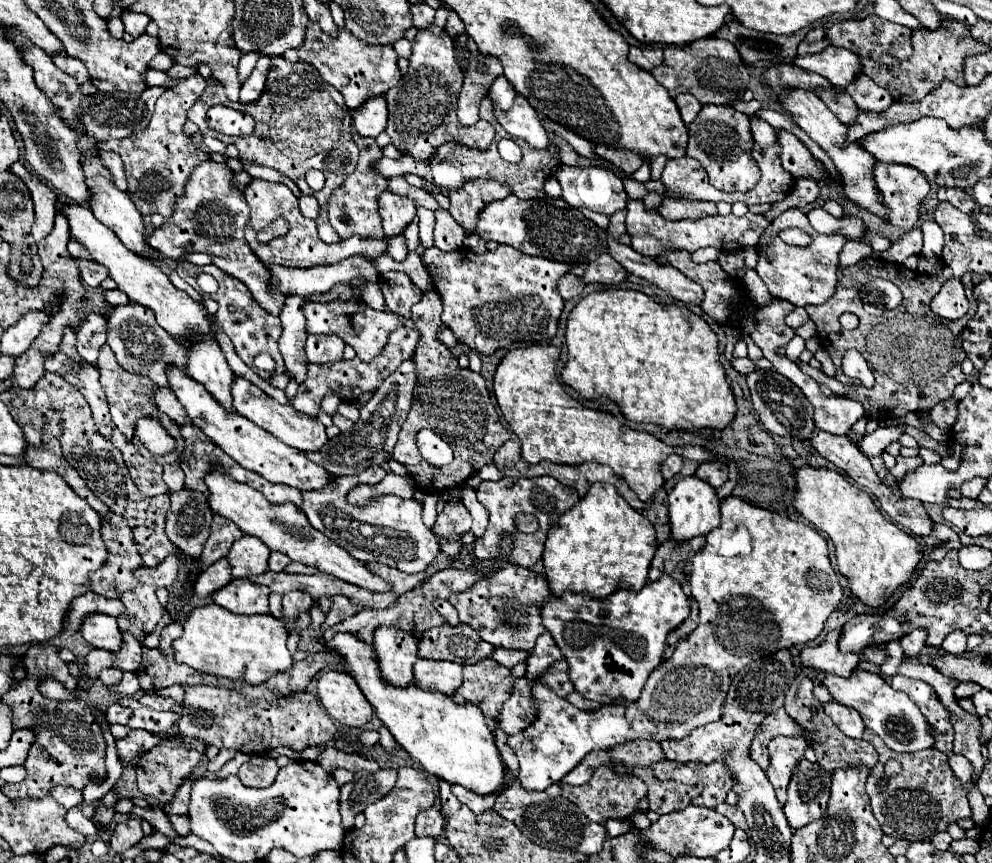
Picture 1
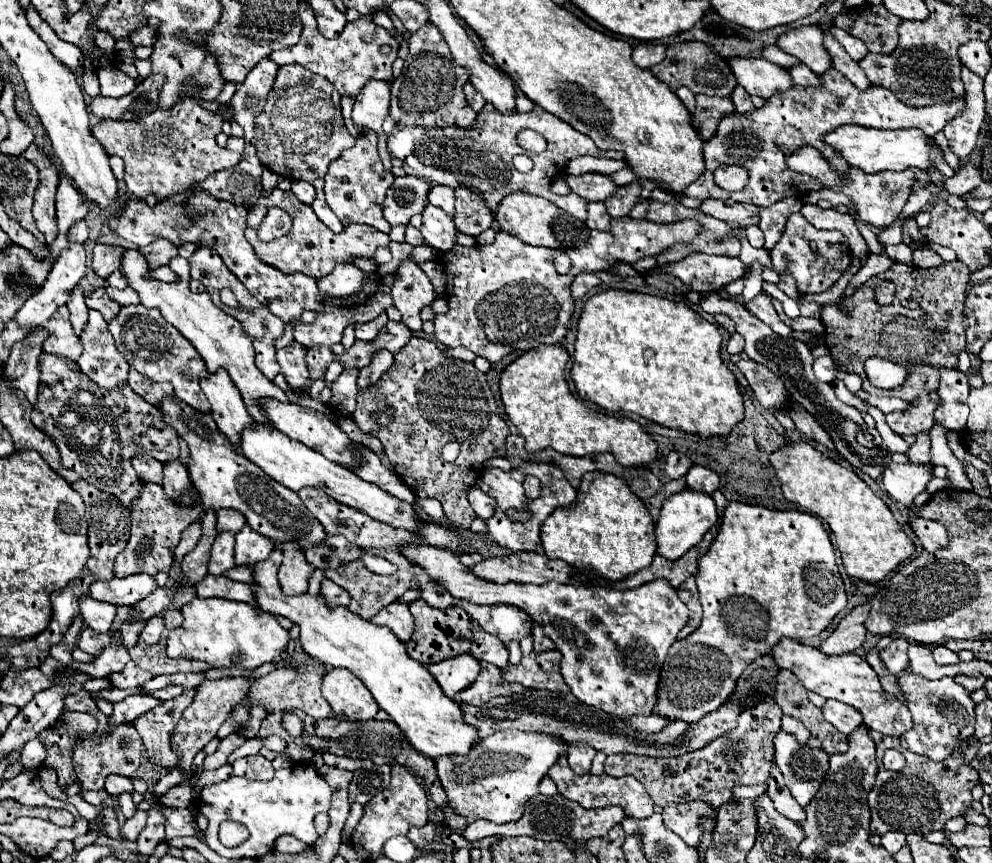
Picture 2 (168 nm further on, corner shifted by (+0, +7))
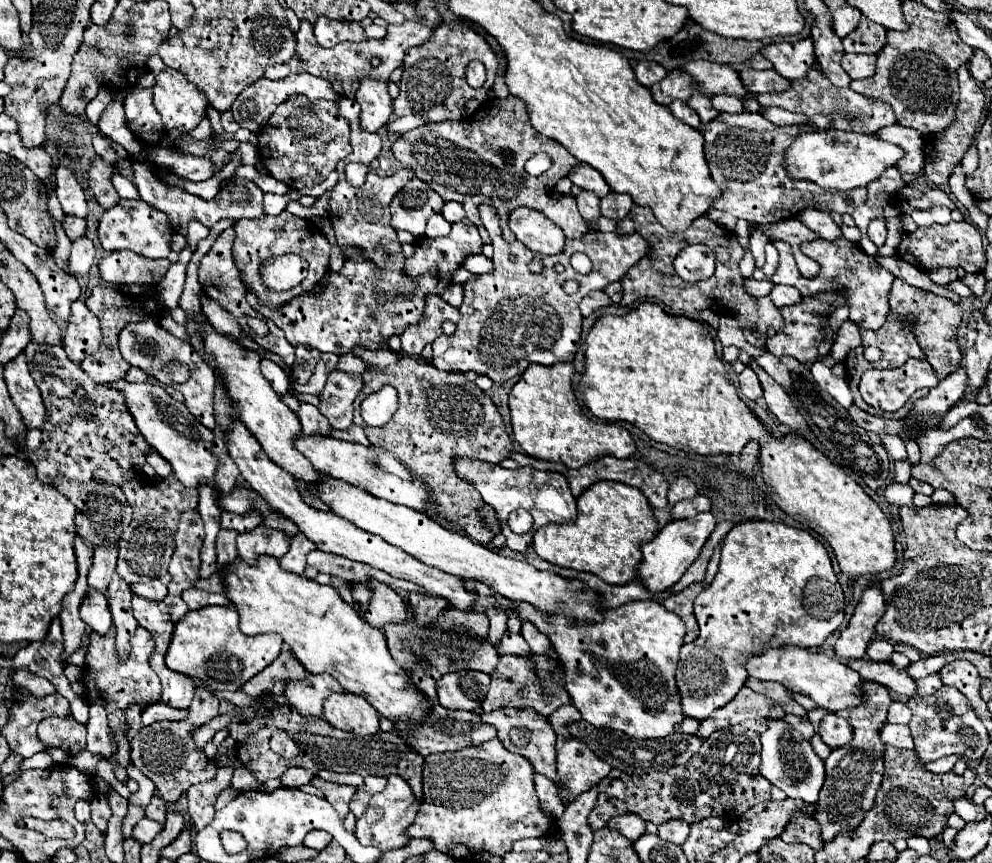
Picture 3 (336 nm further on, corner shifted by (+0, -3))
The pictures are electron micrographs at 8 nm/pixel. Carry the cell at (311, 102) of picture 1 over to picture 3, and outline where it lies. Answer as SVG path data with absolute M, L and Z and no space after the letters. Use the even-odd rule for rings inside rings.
M295 95L277 107L271 121L259 133L261 163L265 163L271 177L283 181L289 189L303 189L321 183L337 163L351 151L349 145L349 121L341 117L335 101L309 101L303 95Z

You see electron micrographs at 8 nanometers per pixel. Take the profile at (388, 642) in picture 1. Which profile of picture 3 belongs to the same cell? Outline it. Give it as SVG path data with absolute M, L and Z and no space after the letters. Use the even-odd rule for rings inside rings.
M367 581L367 585L373 591L369 607L363 613L367 623L371 623L377 629L383 629L385 623L405 621L405 615L407 615L405 603L389 585L377 583L377 581Z

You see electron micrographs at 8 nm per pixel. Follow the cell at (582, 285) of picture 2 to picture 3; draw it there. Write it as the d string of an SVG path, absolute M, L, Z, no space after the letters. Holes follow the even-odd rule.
M591 291L591 293L579 303L579 309L581 309L583 317L591 317L597 309L607 307L607 305L611 305L611 299L609 299L603 291Z

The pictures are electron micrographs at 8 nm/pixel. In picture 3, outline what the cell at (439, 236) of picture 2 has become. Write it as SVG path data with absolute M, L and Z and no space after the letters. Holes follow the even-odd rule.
M437 213L437 215L429 217L429 221L427 221L427 231L425 231L427 237L431 237L431 239L445 237L445 235L449 235L449 231L451 231L451 225L443 219L443 215Z

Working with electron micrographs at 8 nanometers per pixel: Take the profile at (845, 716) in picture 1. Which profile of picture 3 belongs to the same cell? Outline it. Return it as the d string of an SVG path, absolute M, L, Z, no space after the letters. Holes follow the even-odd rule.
M827 713L819 725L819 737L825 745L835 749L849 743L849 739L853 737L853 729L849 727L847 719L837 717L835 713Z

